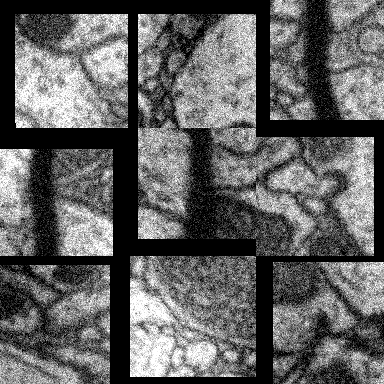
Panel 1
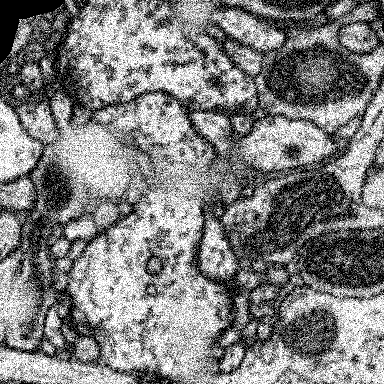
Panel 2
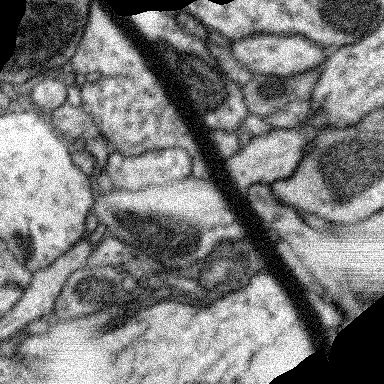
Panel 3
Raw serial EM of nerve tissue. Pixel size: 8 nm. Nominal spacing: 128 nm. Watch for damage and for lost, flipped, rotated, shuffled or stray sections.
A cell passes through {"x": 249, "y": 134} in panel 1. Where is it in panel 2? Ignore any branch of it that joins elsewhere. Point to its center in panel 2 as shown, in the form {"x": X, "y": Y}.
{"x": 156, "y": 123}

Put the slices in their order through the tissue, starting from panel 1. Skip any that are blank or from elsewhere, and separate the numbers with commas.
1, 3, 2

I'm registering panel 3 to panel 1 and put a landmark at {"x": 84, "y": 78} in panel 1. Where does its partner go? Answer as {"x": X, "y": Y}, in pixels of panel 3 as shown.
{"x": 321, "y": 73}

